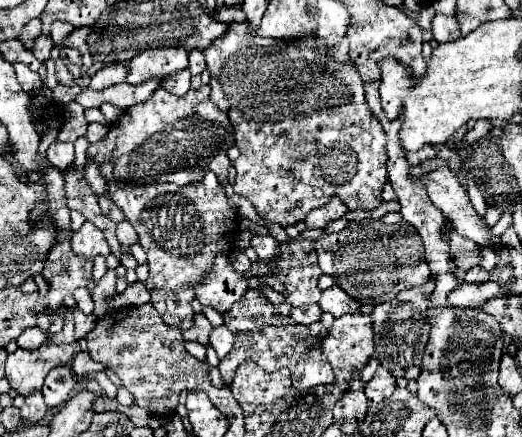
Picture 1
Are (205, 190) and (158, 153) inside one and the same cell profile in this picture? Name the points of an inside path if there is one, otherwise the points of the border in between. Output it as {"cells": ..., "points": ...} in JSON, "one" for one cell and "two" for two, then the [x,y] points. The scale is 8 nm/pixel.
{"cells":"two","points":[[136,186],[148,186],[158,183],[175,183],[186,186],[193,182],[200,182],[210,171],[213,171],[217,175],[219,184],[225,189]]}

